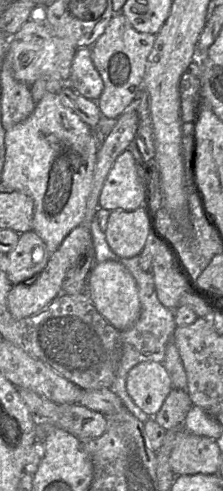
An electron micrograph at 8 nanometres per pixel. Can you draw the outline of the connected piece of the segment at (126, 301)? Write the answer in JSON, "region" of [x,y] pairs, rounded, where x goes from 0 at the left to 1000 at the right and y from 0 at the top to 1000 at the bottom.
{"region":[[[516,530],[426,536],[404,552],[390,587],[435,633],[529,674],[587,668],[628,646],[632,617],[605,568],[556,540]]]}

